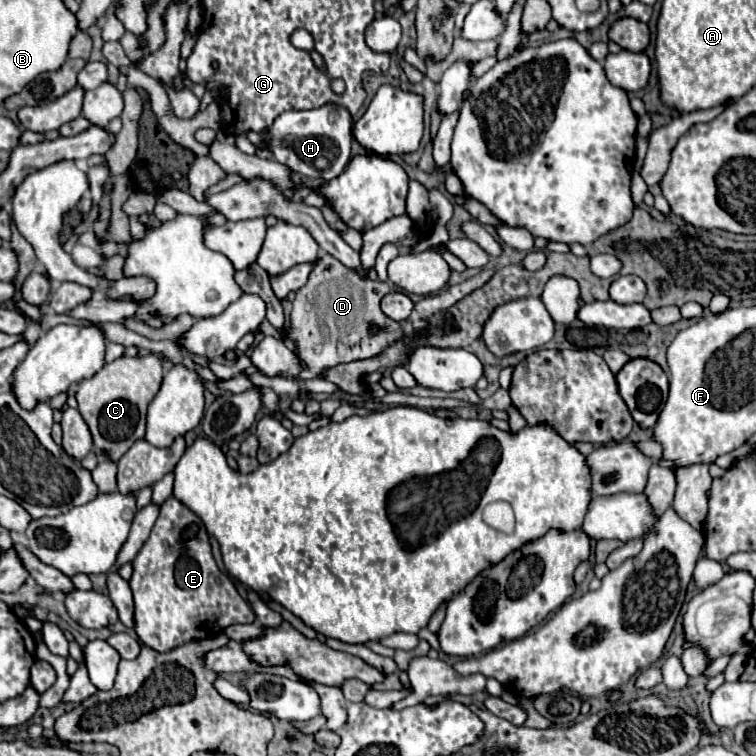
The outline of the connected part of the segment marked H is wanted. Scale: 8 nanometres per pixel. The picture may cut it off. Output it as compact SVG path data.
M323 105L319 109L311 109L311 111L285 111L281 113L275 123L271 125L269 131L265 133L247 133L245 137L257 145L257 147L269 147L275 155L275 161L287 165L291 171L301 173L305 177L313 177L313 179L323 179L323 181L331 181L335 179L349 163L351 159L351 115L347 113L347 109L339 109L337 105Z

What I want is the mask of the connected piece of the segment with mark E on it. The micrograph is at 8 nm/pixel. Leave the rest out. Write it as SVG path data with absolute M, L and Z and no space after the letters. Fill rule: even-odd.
M175 497L159 507L151 535L133 561L129 585L135 599L135 633L155 651L171 651L191 639L217 637L231 623L253 623L255 619L231 579L221 577L203 523Z

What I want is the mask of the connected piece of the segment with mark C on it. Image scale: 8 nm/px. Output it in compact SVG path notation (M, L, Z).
M119 357L107 363L99 373L83 379L77 385L79 413L83 415L89 431L93 435L95 449L109 455L109 461L119 461L127 449L143 439L145 435L145 413L147 405L153 401L163 379L163 367L159 357Z

